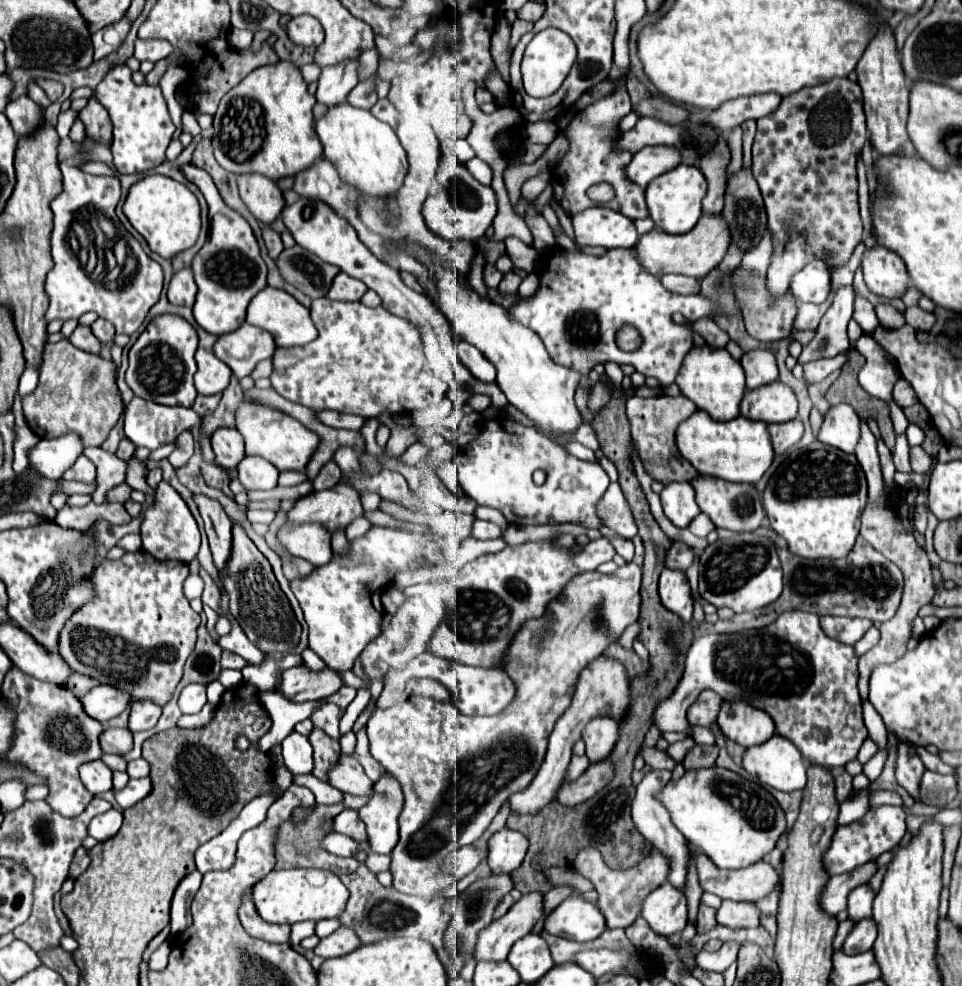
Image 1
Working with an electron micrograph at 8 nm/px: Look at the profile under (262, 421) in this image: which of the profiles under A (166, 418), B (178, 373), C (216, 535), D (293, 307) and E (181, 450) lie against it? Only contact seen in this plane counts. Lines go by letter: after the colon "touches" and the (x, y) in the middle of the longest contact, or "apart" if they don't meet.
A: apart
B: apart
C: apart
D: apart
E: apart

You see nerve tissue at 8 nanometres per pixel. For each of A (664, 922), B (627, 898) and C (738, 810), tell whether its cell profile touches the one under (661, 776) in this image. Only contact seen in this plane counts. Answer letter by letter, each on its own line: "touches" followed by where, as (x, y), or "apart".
A: touches (674, 885)
B: touches (667, 860)
C: touches (670, 814)

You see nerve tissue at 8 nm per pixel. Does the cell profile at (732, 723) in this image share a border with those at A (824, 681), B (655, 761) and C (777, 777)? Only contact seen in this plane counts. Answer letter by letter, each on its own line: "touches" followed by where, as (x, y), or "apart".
A: touches (755, 708)
B: apart
C: touches (762, 742)

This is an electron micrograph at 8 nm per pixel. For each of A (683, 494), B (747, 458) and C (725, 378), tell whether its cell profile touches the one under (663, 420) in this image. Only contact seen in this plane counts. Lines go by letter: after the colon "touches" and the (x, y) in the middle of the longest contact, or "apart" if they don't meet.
A: touches (677, 481)
B: touches (678, 448)
C: touches (690, 400)

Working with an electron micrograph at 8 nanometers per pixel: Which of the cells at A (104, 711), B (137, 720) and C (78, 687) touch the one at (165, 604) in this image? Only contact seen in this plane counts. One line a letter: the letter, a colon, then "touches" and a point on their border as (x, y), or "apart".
A: touches (117, 688)
B: touches (147, 700)
C: touches (87, 675)

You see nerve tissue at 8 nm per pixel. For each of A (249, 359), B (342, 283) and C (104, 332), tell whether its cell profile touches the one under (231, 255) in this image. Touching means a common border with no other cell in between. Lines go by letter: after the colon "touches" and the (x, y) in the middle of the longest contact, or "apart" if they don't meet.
A: touches (232, 331)
B: apart
C: apart

